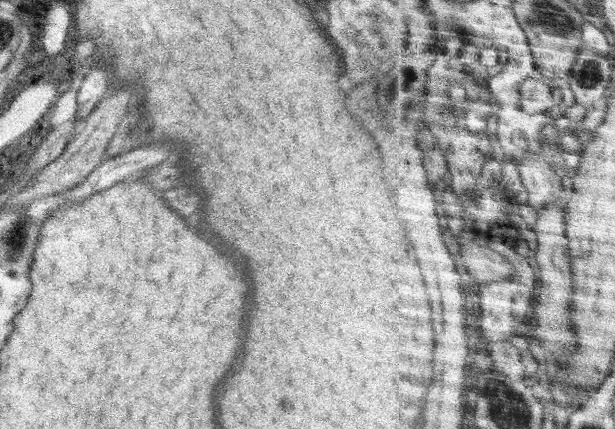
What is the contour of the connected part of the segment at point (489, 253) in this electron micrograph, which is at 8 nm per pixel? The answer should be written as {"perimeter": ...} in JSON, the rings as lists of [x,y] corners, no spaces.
{"perimeter":[[[479,242],[461,245],[461,264],[464,271],[478,283],[489,284],[492,281],[512,279],[516,273],[512,263],[508,263],[505,255],[500,255],[495,249],[488,249],[489,246],[484,245]]]}

